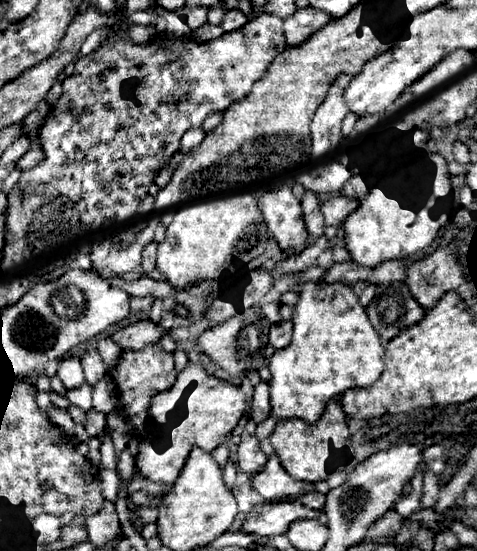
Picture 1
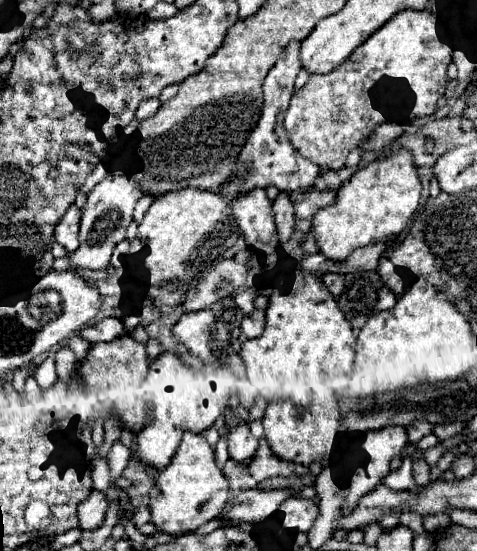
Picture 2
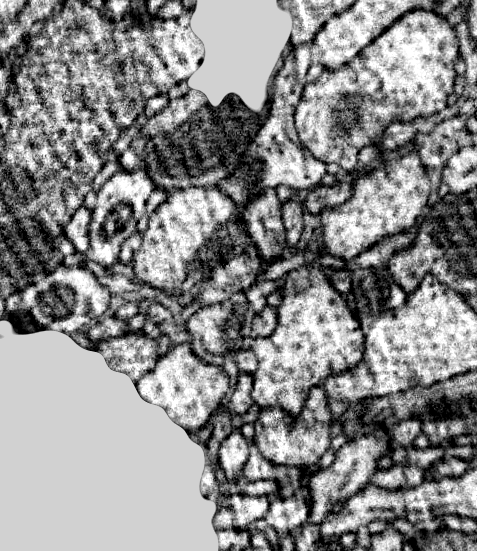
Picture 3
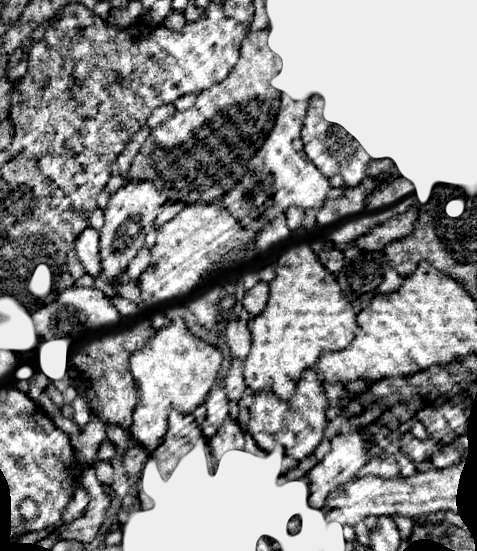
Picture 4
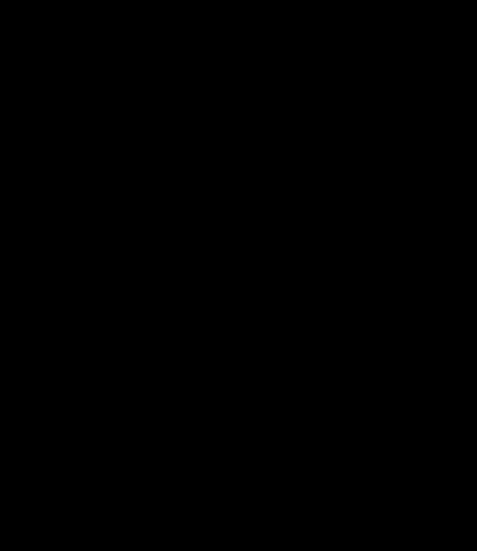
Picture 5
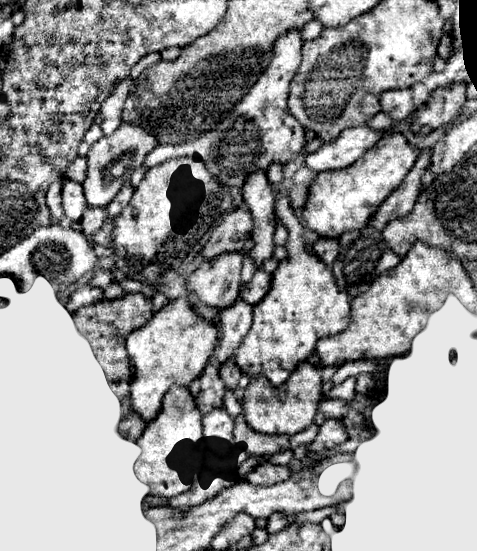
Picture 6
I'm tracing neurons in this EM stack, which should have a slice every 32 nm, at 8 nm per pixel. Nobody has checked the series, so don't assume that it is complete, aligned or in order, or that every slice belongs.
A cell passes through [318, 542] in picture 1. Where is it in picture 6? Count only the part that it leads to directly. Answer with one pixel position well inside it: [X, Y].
[265, 474]

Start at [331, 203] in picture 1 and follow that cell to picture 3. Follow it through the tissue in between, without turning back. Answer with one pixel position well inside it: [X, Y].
[323, 197]

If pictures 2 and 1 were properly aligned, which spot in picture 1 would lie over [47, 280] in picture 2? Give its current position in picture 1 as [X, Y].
[72, 273]

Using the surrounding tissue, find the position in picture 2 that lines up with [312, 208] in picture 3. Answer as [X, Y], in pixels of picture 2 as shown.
[303, 210]

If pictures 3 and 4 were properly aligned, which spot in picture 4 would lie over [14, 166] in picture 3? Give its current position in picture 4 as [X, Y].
[20, 179]

